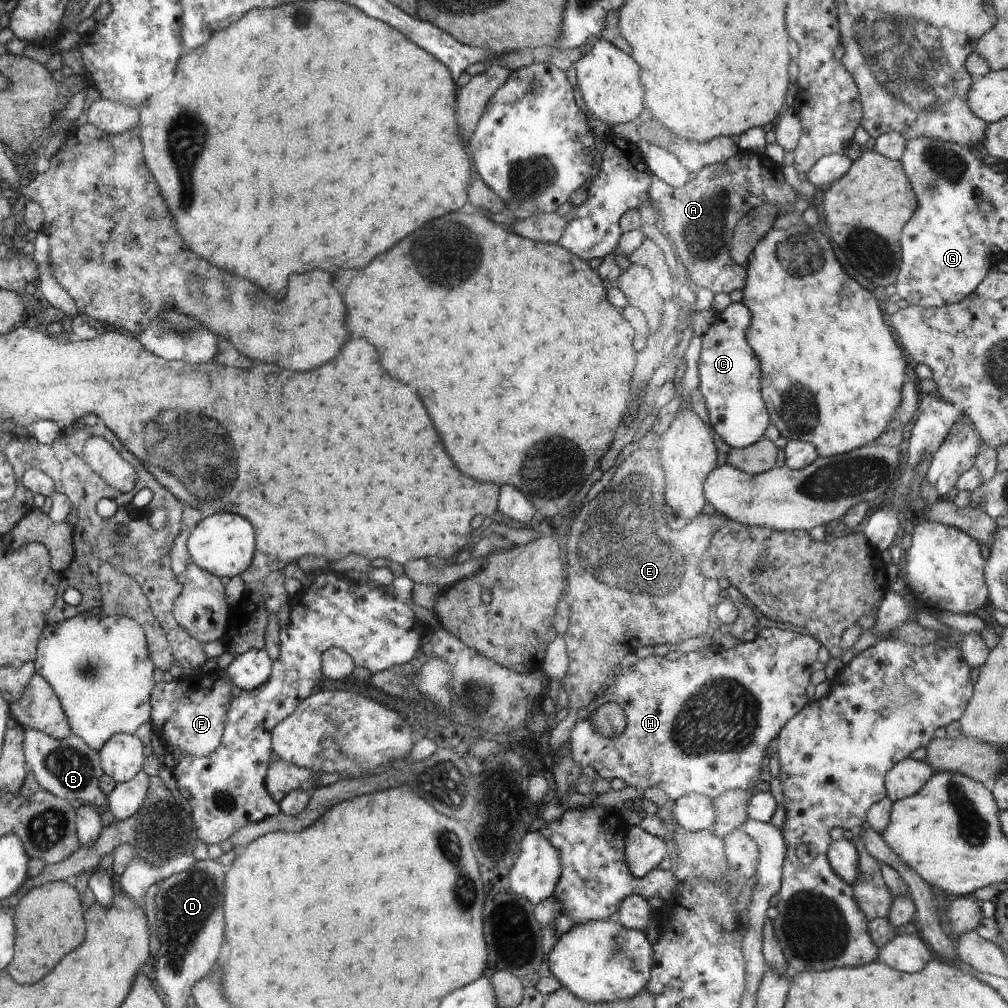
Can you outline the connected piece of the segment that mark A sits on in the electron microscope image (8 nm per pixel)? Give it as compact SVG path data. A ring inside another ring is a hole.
M739 151L724 164L704 167L694 180L681 187L669 187L652 177L648 195L657 203L657 215L663 218L663 233L670 238L676 258L680 258L699 288L708 288L713 294L730 294L743 290L747 281L747 269L737 265L731 257L733 232L738 221L750 210L762 203L794 204L797 192L786 182L783 167L770 157ZM724 168L726 174L722 175Z

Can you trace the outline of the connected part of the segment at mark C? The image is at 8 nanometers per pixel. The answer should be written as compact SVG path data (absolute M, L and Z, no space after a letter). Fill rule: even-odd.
M731 303L723 312L718 312L715 315L714 322L710 325L710 328L702 335L702 342L701 342L701 351L699 354L699 361L698 361L698 370L699 370L699 386L700 392L702 392L702 396L704 396L704 402L706 402L706 406L709 412L710 417L710 424L712 424L712 428L715 428L716 434L731 446L731 448L746 448L751 444L754 444L757 440L760 440L762 437L765 436L764 431L768 428L769 425L769 414L766 410L765 402L762 398L761 393L761 368L759 360L755 355L755 352L752 350L752 347L748 344L746 330L750 326L752 322L752 313L744 304L742 303Z

